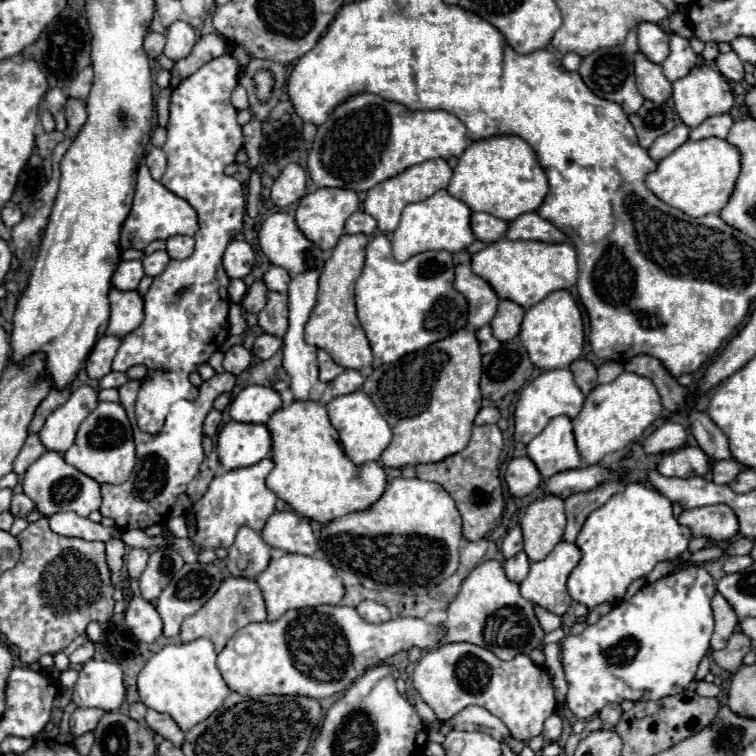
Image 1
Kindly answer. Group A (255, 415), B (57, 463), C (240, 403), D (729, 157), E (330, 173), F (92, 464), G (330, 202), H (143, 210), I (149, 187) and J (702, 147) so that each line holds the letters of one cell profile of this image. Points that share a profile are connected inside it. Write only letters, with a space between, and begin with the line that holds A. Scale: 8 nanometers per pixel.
A C
B
D J
E
F
G
H I

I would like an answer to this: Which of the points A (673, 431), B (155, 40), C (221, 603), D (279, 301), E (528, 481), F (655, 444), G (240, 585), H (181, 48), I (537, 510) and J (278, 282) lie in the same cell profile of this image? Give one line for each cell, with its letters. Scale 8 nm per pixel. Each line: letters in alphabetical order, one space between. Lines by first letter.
A F
B
C G
D
E
H
I
J

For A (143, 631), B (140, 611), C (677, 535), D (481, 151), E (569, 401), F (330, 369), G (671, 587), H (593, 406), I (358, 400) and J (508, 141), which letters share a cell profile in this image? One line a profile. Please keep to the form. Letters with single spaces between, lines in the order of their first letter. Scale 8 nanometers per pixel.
A B
C
D J
E
F
G
H
I

